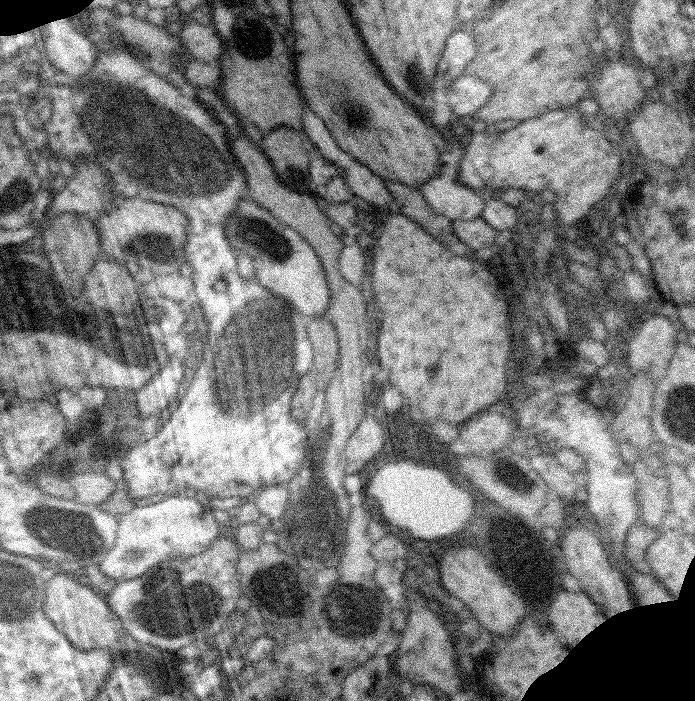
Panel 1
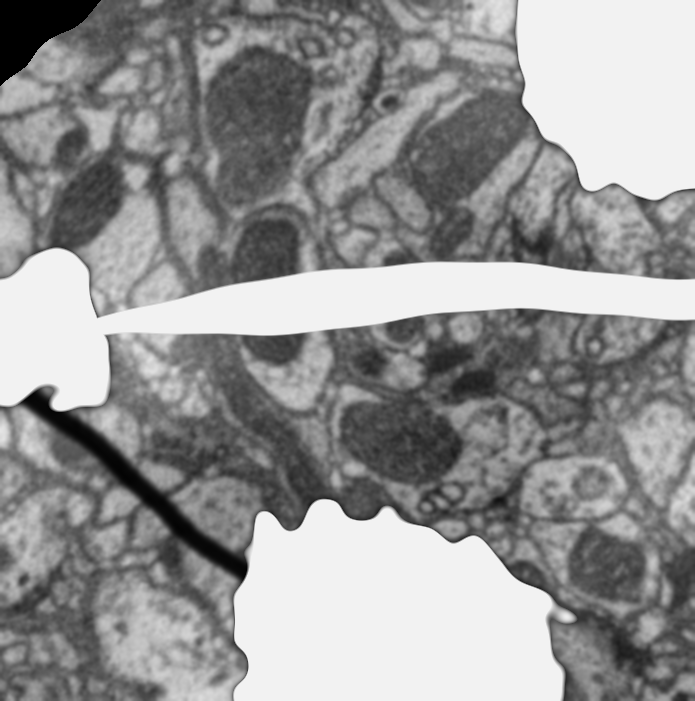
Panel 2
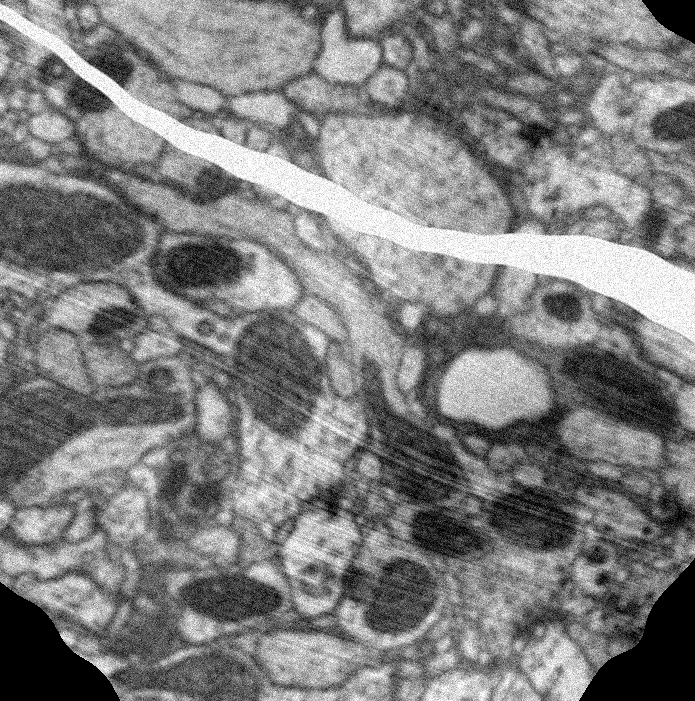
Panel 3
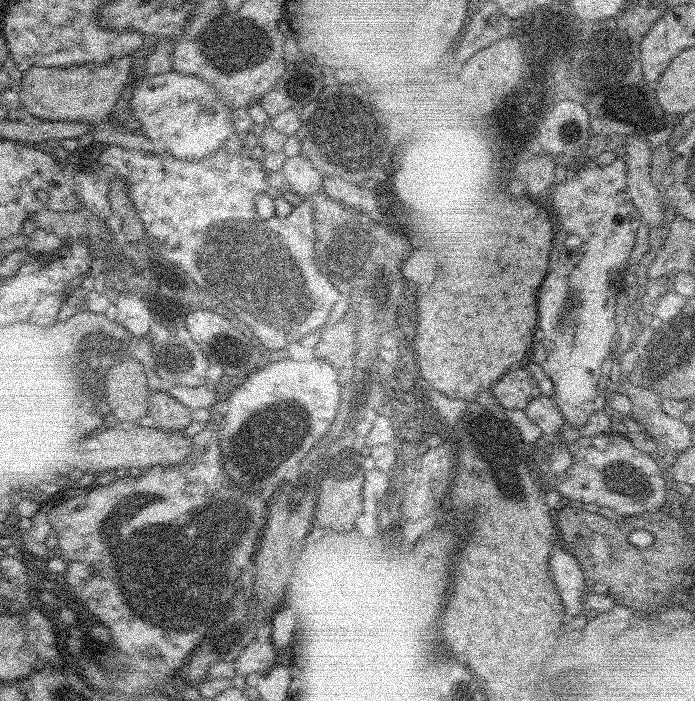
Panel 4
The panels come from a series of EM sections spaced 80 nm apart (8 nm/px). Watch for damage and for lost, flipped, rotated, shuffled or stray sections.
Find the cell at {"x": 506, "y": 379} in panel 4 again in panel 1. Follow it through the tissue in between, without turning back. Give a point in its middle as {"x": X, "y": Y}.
{"x": 476, "y": 233}

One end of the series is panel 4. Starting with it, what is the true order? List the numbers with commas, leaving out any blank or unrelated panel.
4, 2, 3, 1

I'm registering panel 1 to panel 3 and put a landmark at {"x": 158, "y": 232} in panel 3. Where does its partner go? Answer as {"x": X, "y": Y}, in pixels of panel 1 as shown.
{"x": 235, "y": 186}

